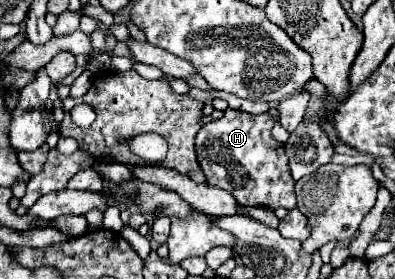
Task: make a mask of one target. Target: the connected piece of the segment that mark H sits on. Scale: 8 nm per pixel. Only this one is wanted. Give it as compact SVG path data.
M227 109L223 119L203 125L195 137L195 151L207 185L229 191L237 203L249 207L295 209L295 181L287 167L289 159L285 147L273 139L271 129L273 117L269 113L249 115L235 109Z

